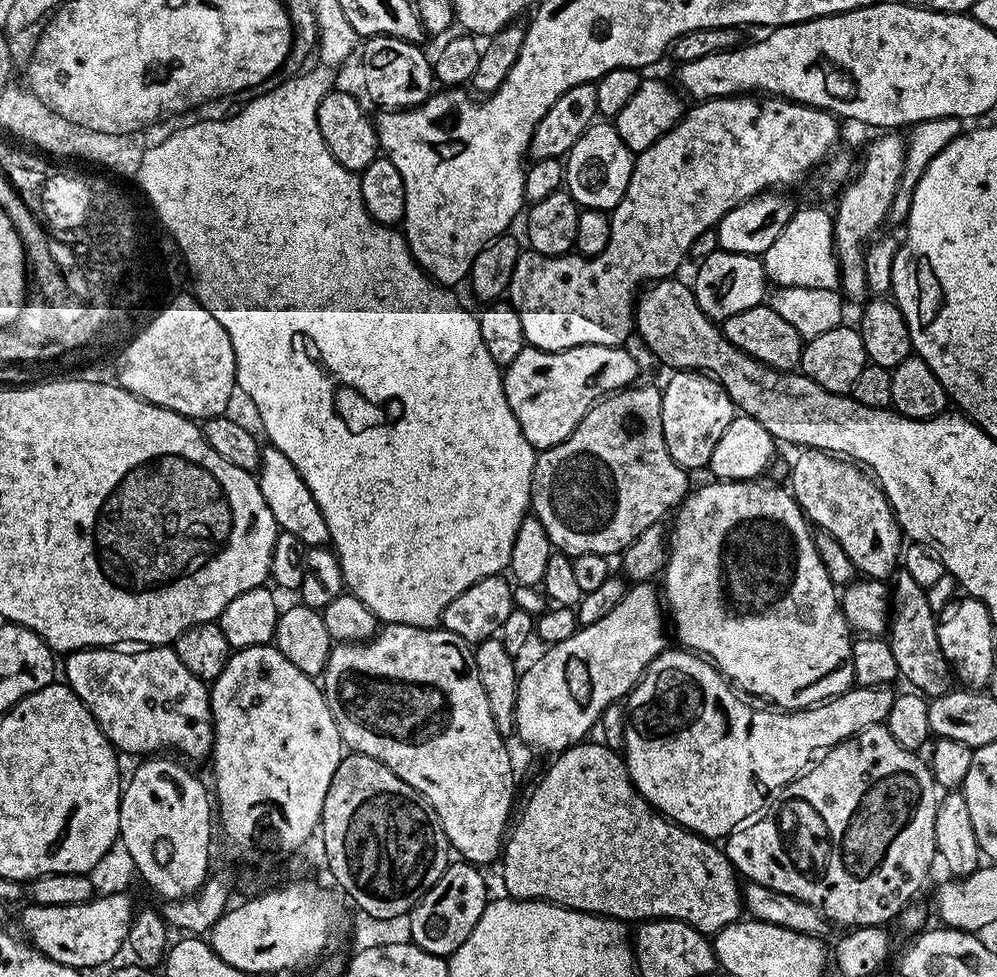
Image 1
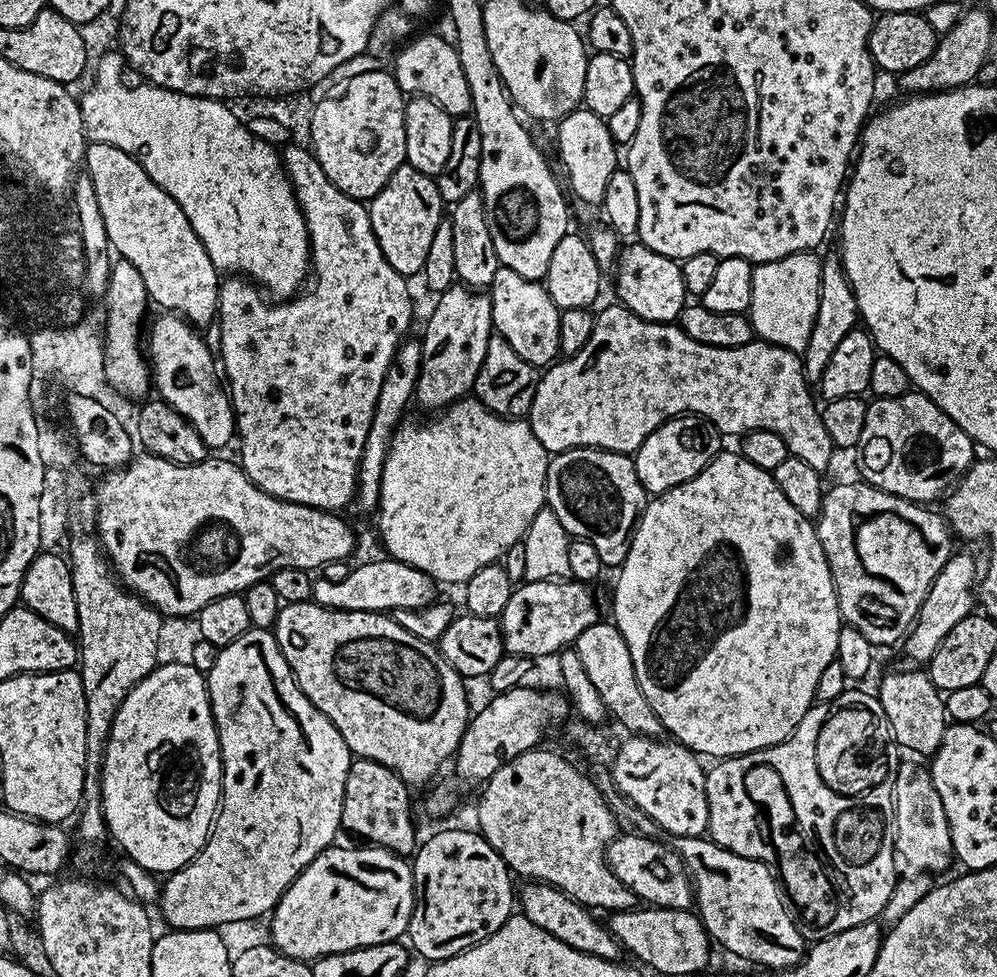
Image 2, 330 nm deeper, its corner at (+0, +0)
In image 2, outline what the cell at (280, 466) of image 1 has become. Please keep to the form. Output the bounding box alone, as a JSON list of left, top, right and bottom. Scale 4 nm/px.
[86,144,221,326]

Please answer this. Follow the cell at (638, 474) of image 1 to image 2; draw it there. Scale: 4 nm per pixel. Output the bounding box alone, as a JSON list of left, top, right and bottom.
[544,448,650,566]

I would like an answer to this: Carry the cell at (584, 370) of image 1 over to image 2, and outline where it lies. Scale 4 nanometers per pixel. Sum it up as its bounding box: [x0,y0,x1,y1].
[526,302,834,473]

